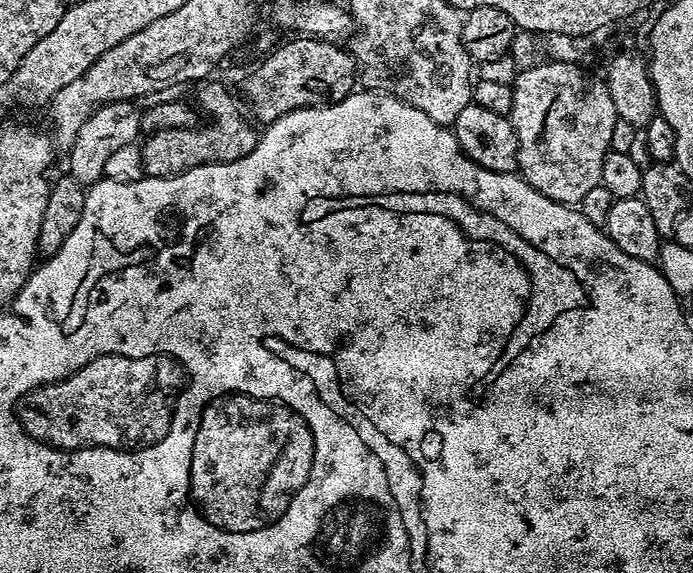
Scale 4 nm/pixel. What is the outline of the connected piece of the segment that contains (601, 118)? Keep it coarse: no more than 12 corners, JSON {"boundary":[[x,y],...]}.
{"boundary":[[551,59],[517,71],[518,172],[576,206],[618,117],[603,79]]}

